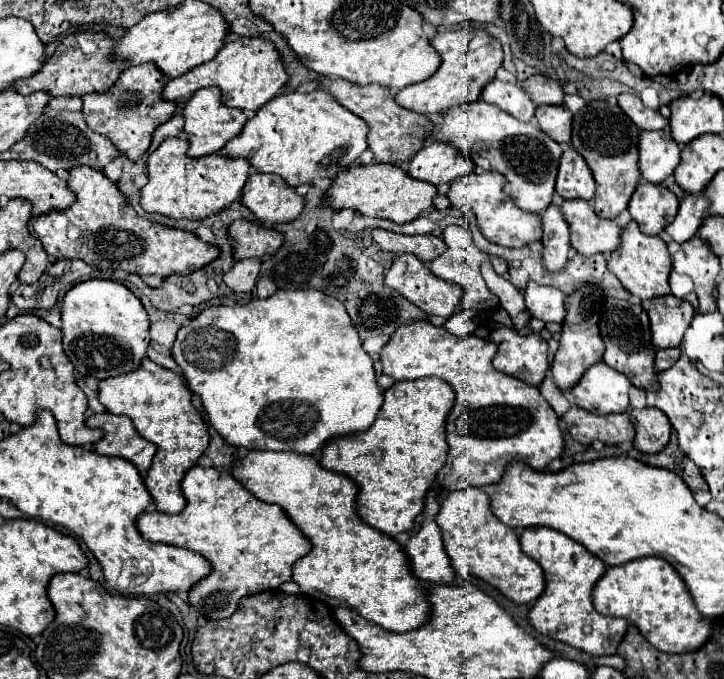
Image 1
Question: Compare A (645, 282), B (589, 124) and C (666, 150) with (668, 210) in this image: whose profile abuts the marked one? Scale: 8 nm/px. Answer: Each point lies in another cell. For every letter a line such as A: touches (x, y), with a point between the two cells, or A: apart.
A: touches (642, 230)
B: touches (630, 197)
C: touches (653, 183)

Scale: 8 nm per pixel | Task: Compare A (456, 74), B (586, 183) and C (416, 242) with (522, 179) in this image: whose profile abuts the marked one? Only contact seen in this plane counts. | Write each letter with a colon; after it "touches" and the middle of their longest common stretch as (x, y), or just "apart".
A: touches (458, 105)
B: touches (557, 172)
C: apart

